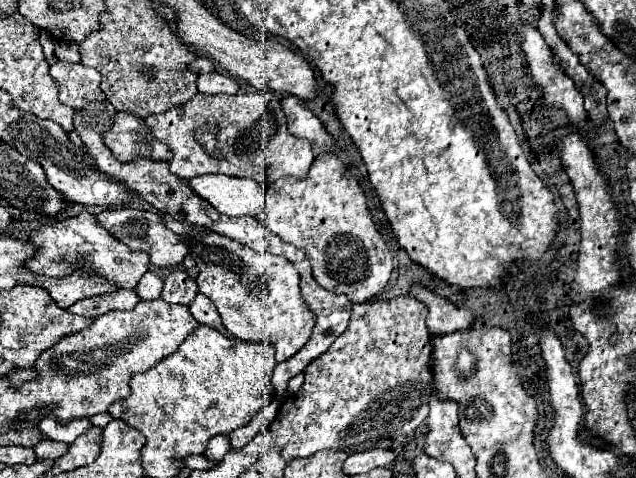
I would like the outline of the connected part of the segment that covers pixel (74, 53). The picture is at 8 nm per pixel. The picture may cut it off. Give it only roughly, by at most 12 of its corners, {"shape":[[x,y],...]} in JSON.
{"shape":[[57,43],[59,61],[79,63],[79,43]]}

